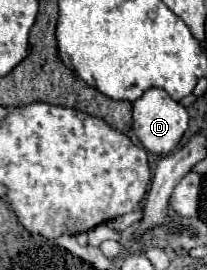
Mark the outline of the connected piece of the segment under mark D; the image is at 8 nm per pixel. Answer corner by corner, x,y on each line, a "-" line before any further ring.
155,87
147,89
133,103
133,131
139,137
139,141
143,143
143,147
151,153
169,155
181,141
183,133
187,131
187,123
189,123
187,109
179,101
171,99
167,95
167,91
163,91
163,89
155,89

